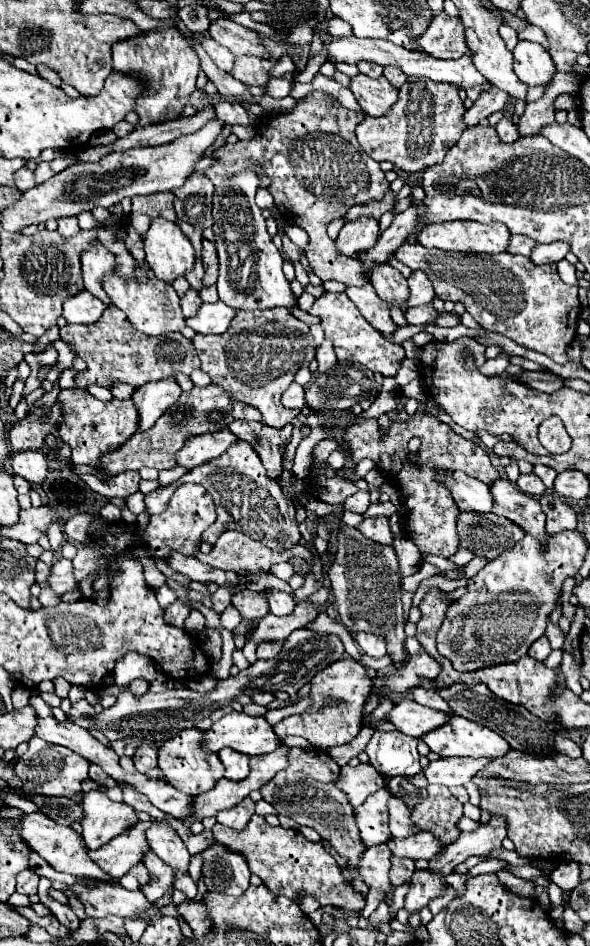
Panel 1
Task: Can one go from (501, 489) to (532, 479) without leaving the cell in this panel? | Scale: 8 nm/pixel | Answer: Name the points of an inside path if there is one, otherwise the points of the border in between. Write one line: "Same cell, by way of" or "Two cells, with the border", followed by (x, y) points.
Two cells, with the border (515, 483), (515, 485), (522, 492), (524, 492), (524, 494), (539, 497)

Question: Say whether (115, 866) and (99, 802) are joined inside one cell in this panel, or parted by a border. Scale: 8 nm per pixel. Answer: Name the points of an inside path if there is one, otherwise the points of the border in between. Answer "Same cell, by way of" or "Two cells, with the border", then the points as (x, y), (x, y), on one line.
Two cells, with the border (89, 851), (98, 850), (99, 847), (110, 843), (115, 837), (127, 831), (129, 827), (134, 827), (138, 824), (139, 821)

